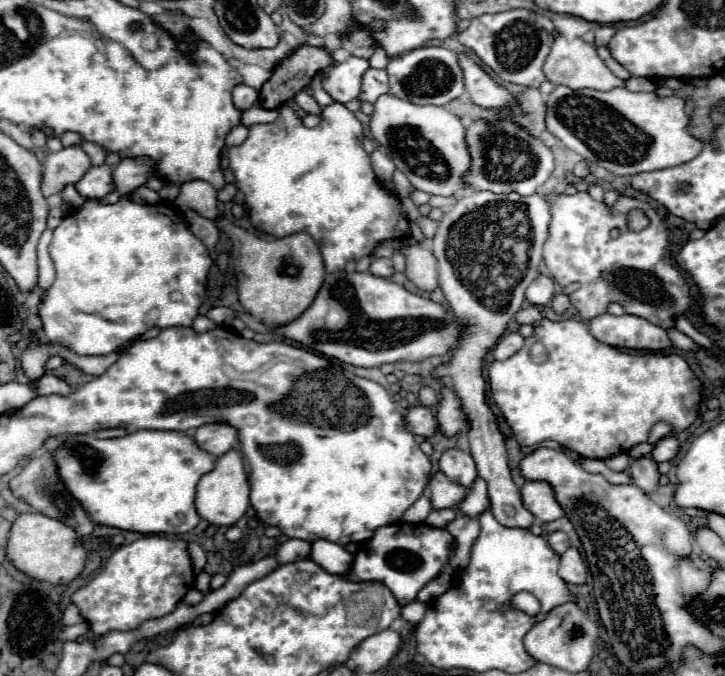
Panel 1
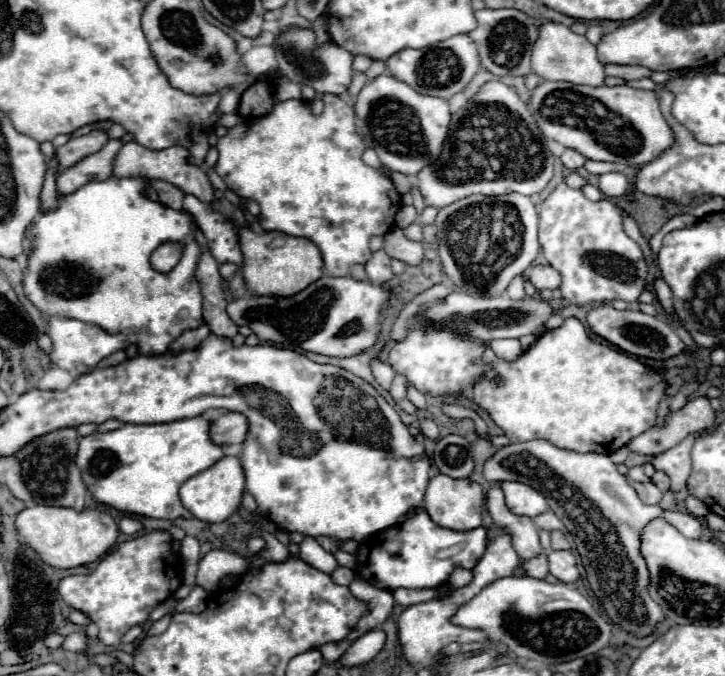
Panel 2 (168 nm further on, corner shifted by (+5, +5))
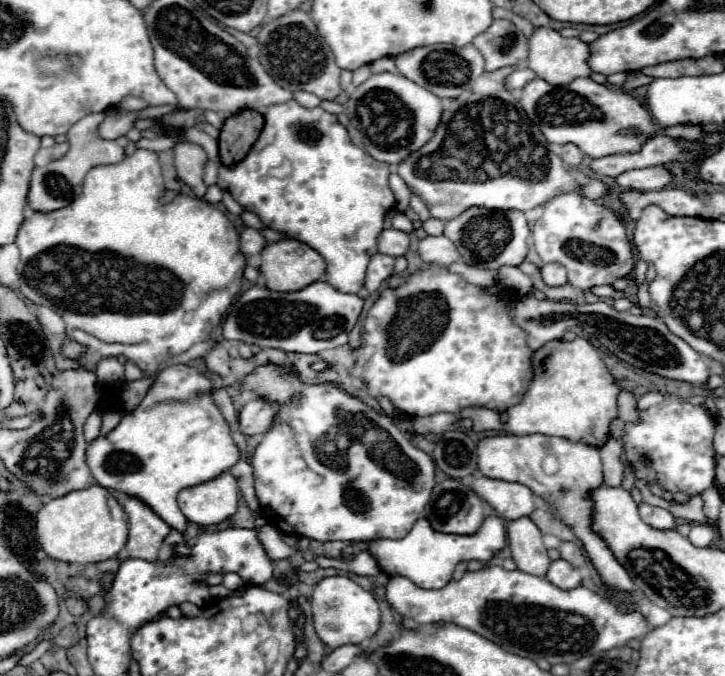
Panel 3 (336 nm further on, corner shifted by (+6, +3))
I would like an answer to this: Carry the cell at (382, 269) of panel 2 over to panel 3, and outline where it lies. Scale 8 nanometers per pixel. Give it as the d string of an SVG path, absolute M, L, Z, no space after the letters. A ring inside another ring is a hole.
M375 254L371 258L367 274L365 274L365 288L369 292L377 292L381 288L381 284L389 276L393 276L393 264L395 264L395 258L389 258L385 254Z

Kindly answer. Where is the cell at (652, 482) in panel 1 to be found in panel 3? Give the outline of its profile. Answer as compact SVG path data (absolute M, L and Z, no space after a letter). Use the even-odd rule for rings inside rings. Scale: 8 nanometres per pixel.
M641 502L639 504L639 516L653 528L659 528L659 530L669 530L669 528L675 528L675 518L671 512L667 512L665 508L659 508L659 506L651 506L647 502Z

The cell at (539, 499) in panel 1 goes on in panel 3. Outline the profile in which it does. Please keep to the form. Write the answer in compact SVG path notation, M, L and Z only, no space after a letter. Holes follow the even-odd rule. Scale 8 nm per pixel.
M475 476L471 488L505 520L517 520L535 510L535 496L527 486Z

